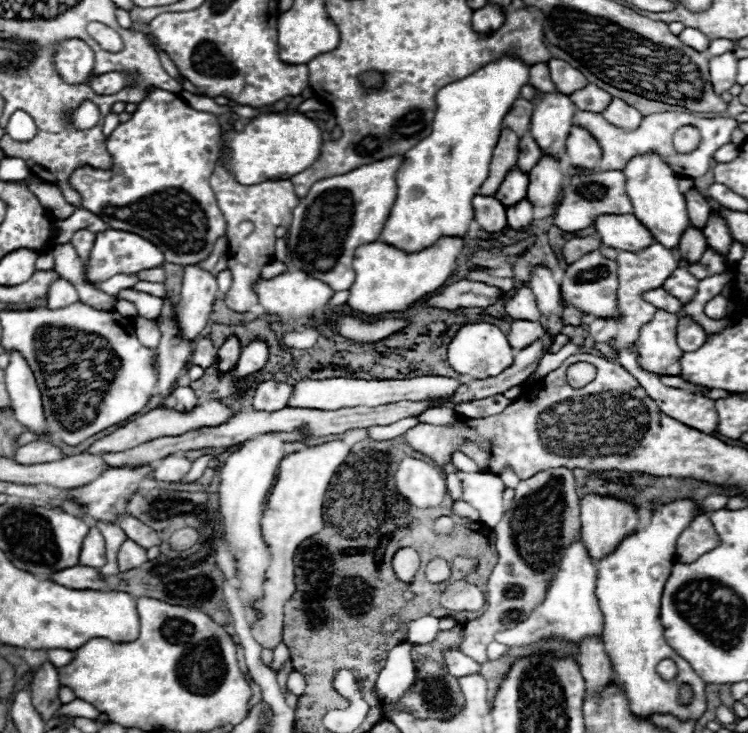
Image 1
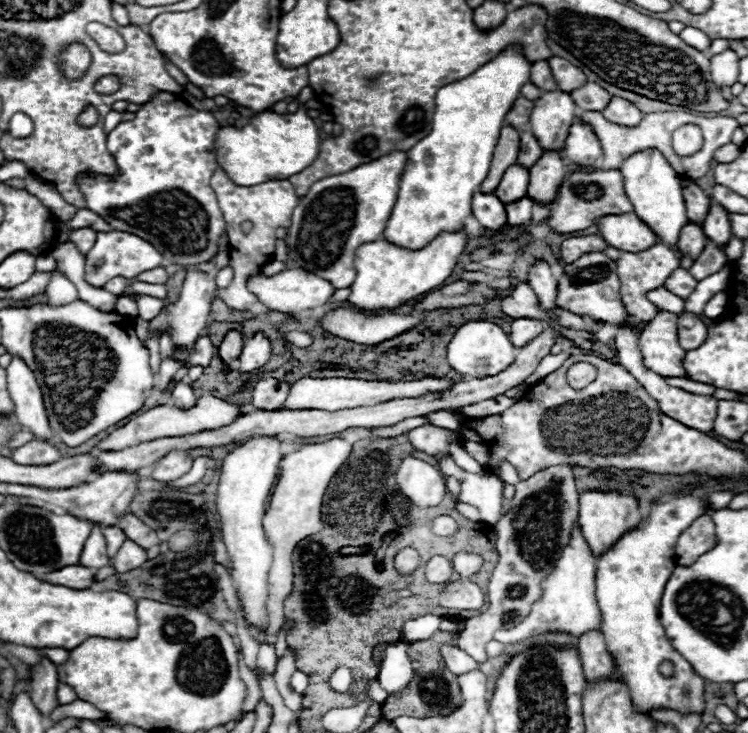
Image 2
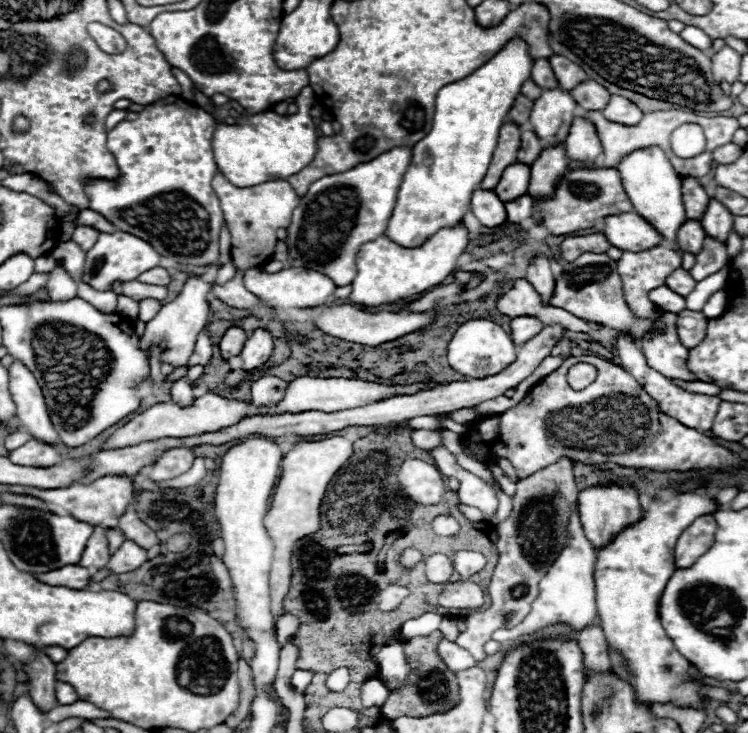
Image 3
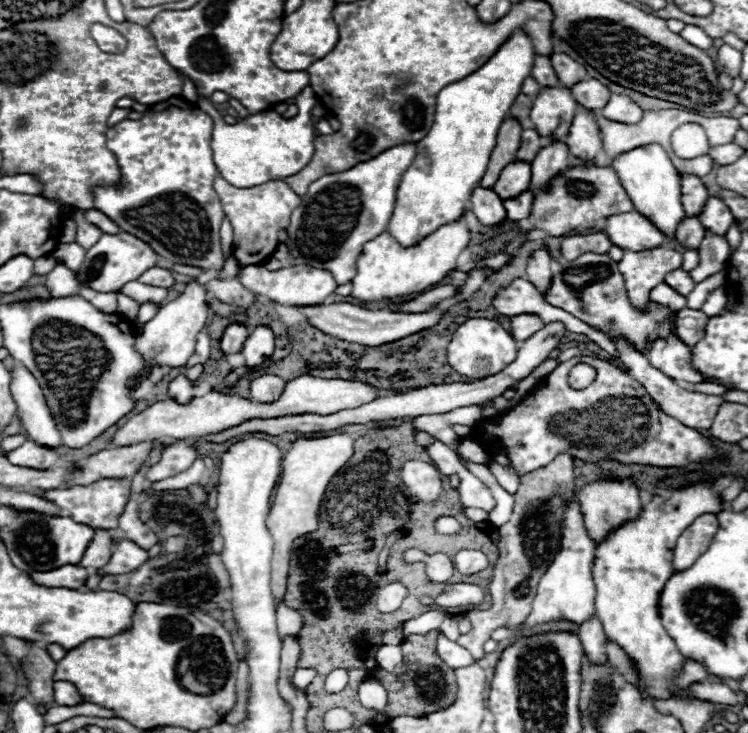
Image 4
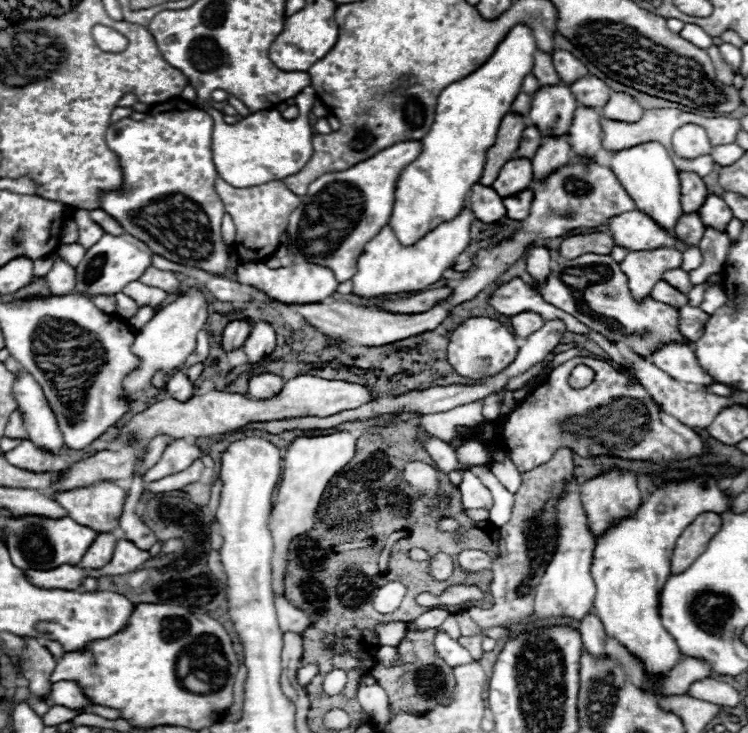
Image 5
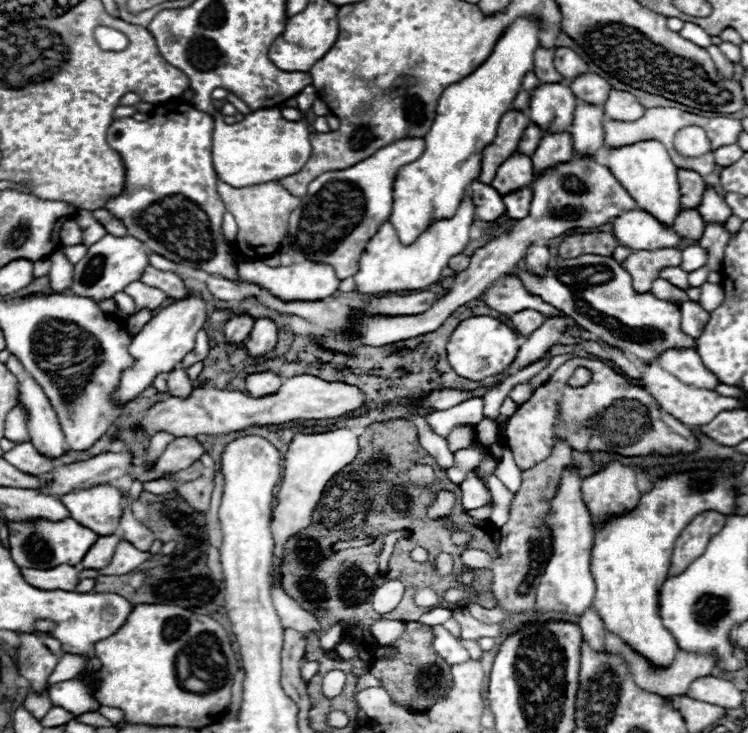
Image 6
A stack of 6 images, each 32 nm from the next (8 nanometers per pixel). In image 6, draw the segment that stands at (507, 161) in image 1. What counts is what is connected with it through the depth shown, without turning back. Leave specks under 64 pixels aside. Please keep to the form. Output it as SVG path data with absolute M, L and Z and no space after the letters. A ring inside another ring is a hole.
M508 110L498 126L498 134L494 142L484 150L482 158L482 172L480 172L480 182L490 184L496 176L498 166L508 160L518 150L518 142L522 138L522 132L528 126L528 116L518 110Z

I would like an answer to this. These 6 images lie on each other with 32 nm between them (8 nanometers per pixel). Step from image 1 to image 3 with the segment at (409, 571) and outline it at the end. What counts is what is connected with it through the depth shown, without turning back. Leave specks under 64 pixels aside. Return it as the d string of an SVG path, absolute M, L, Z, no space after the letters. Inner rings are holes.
M406 548L402 554L400 554L400 558L398 558L398 562L400 562L400 566L414 566L414 564L418 564L422 560L422 554L418 552L418 550L414 550L414 548Z

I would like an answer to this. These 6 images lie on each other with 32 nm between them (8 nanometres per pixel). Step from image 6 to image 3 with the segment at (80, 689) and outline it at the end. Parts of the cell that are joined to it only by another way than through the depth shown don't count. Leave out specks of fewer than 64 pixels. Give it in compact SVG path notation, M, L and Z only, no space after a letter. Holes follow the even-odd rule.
M58 681L56 684L56 700L58 700L58 704L72 704L78 700L78 694L70 684Z

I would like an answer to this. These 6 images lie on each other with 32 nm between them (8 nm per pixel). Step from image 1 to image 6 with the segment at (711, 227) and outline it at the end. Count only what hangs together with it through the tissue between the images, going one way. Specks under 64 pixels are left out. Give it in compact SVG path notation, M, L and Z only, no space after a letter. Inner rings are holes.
M706 188L698 212L704 218L704 222L716 222L716 224L726 224L726 220L732 216L730 206L726 206L724 198L716 194L712 188Z

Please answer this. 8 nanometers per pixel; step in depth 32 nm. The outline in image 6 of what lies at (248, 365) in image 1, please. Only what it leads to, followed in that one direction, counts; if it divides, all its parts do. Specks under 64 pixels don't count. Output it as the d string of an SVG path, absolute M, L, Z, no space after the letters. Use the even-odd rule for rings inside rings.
M260 318L260 320L254 322L254 328L252 328L250 336L246 338L244 346L248 350L248 356L256 358L264 352L270 352L276 346L276 340L278 340L276 324L266 320L266 318Z

